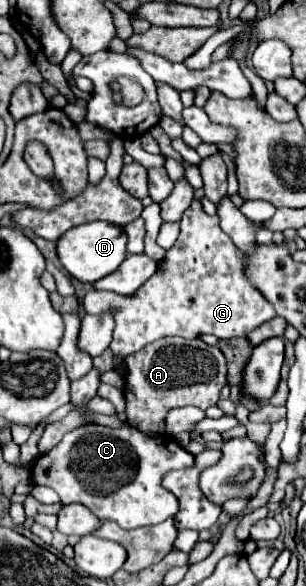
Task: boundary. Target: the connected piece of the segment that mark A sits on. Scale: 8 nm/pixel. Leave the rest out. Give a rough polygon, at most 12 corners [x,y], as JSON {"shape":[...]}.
{"shape":[[160,338],[124,360],[126,418],[165,436],[166,412],[216,404],[226,358]]}

